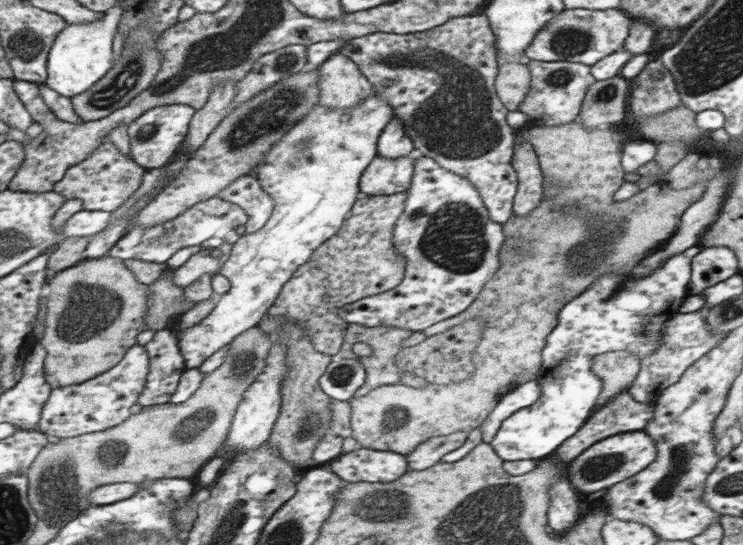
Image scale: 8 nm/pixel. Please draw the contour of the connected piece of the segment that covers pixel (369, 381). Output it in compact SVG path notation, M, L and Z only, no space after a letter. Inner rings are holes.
M347 324L345 332L347 332L347 336L345 336L345 346L341 346L341 356L359 360L365 368L365 384L359 386L359 390L355 392L355 398L361 398L361 396L365 396L365 394L369 394L369 392L373 392L375 388L381 388L381 386L401 386L401 370L397 368L395 360L397 360L397 354L403 350L401 342L405 338L409 338L413 332L403 330L403 328L391 328L391 326L365 328L365 326L357 326L357 324ZM357 342L367 344L373 354L371 356L357 356L355 352L351 352L353 350L351 346L357 344Z

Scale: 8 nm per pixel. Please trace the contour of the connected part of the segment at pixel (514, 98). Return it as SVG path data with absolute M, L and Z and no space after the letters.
M525 60L517 64L501 64L497 74L497 94L511 112L519 110L529 90L531 90L531 70L525 64Z

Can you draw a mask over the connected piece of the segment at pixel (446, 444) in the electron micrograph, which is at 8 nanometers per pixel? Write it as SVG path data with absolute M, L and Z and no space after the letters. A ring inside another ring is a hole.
M459 430L453 432L449 436L437 436L437 438L429 438L427 442L419 444L409 456L409 470L429 470L431 466L437 466L441 462L441 458L453 450L457 450L465 440L467 440L469 432L467 430Z

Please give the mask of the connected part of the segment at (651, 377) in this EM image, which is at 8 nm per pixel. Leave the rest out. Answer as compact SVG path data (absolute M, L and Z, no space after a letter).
M689 312L689 314L677 314L671 316L669 322L663 324L663 338L661 338L661 346L649 354L649 358L641 360L641 368L639 374L633 382L633 386L629 386L627 394L633 396L633 400L637 402L655 402L657 396L673 386L675 382L679 382L679 378L685 374L685 370L689 366L693 366L697 360L701 360L705 354L709 354L713 348L719 346L719 342L723 342L727 338L727 334L723 332L713 332L707 322L705 322L705 314L701 312Z

